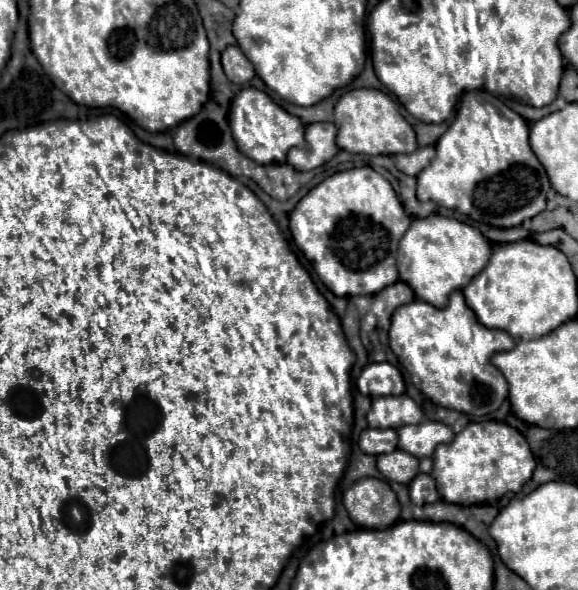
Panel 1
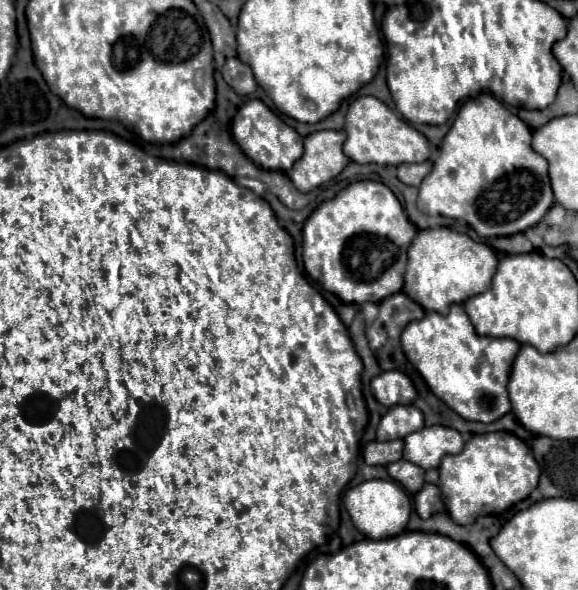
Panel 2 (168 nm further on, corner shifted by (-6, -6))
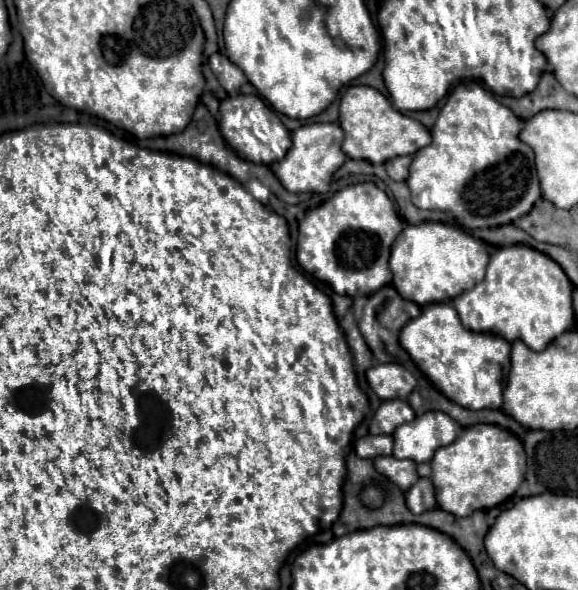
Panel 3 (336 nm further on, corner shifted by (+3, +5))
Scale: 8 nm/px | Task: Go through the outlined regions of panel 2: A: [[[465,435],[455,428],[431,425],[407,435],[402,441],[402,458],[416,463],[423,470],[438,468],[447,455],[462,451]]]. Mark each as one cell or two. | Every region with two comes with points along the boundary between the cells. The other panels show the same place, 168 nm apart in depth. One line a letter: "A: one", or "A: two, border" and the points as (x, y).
A: one

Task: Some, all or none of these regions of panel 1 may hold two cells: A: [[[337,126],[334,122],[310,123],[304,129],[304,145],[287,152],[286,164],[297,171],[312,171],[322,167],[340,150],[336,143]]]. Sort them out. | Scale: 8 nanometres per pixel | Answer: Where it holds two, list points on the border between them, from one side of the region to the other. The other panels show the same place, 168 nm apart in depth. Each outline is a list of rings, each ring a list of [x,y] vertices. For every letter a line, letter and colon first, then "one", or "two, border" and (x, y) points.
A: one

